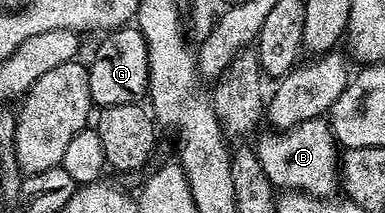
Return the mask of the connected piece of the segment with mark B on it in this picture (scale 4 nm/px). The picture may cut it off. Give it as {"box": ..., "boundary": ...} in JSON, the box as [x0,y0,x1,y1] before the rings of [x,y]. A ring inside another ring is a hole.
{"box":[253,117,341,197],"boundary":[[[320,117],[301,121],[294,127],[283,130],[267,129],[267,132],[253,143],[261,169],[276,189],[304,191],[306,195],[331,197],[341,187],[341,148],[331,132],[331,124]]]}

